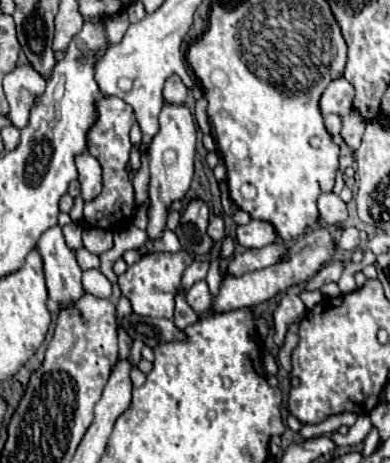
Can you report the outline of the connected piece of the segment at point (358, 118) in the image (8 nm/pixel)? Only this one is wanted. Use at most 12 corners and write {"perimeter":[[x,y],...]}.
{"perimeter":[[352,111],[340,135],[352,151],[360,145],[366,119]]}

